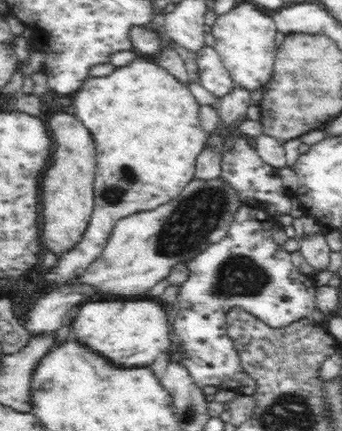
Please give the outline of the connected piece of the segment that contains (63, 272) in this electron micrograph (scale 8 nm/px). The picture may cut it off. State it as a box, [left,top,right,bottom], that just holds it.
[40,53,210,285]

